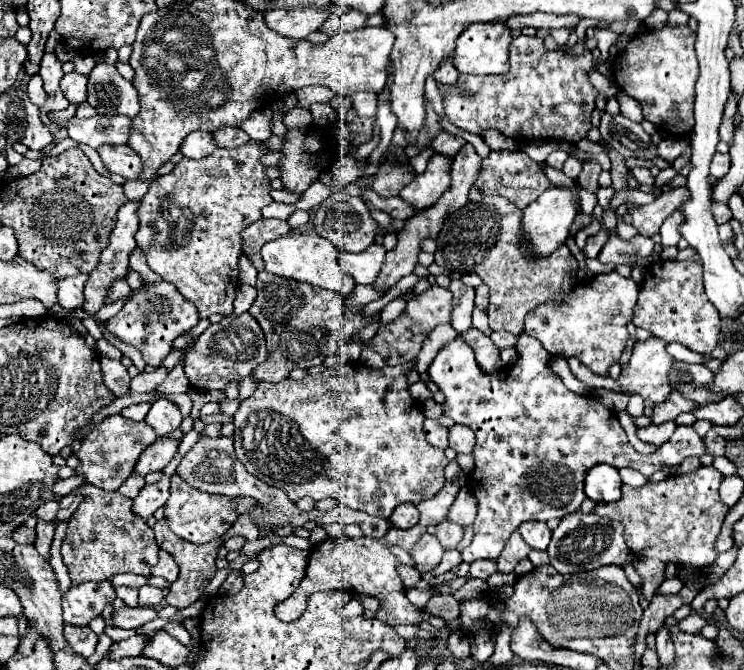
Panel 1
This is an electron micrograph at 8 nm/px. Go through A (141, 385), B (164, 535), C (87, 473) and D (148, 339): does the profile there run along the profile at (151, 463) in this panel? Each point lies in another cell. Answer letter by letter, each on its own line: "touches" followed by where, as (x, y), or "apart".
A: apart
B: apart
C: touches (140, 454)
D: apart

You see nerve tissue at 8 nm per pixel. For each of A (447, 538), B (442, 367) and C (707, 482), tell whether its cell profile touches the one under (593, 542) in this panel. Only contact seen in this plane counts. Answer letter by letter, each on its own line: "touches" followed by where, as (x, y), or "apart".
A: apart
B: touches (569, 514)
C: touches (623, 530)

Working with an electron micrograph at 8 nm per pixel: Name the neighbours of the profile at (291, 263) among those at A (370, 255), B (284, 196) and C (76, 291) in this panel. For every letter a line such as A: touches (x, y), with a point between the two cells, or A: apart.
A: touches (342, 269)
B: apart
C: apart

